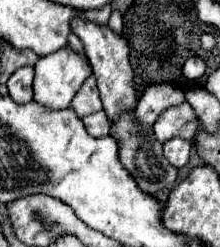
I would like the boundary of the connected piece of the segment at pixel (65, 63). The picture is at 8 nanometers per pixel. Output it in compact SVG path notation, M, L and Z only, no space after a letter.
M71 47L39 57L35 63L33 101L49 111L67 109L89 75L89 63L85 63Z

